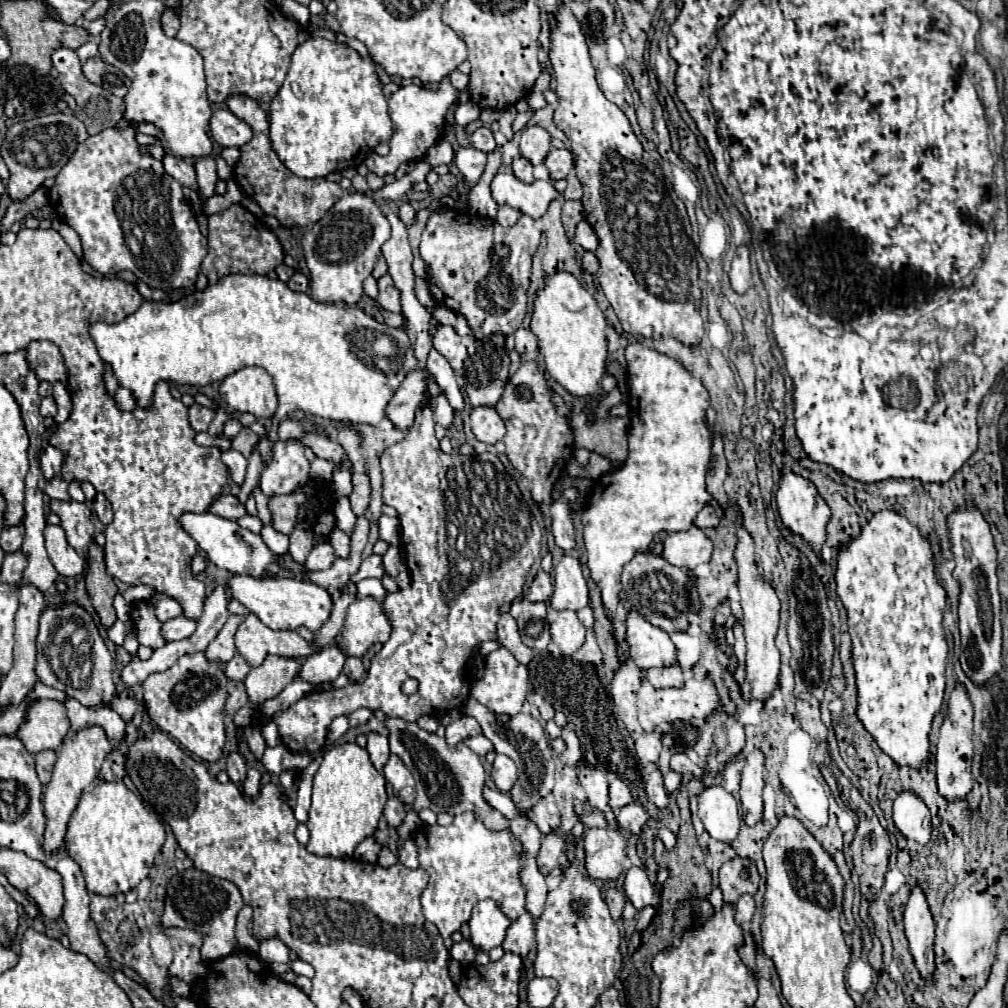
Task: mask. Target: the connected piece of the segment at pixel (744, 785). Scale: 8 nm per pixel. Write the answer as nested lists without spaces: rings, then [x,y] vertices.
[[[760,750],[746,756],[742,766],[740,800],[742,814],[748,826],[762,820],[762,788],[764,788],[764,756]]]

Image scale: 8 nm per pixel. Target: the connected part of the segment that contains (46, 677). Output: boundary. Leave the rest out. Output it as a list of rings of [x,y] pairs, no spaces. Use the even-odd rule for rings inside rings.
[[[62,606],[62,608],[50,608],[40,616],[40,632],[36,638],[36,646],[38,646],[38,664],[36,664],[36,674],[38,678],[52,688],[64,690],[68,696],[76,698],[80,704],[84,704],[86,708],[96,706],[96,704],[106,704],[108,708],[114,708],[120,718],[124,722],[134,720],[134,716],[140,712],[140,704],[134,696],[126,696],[122,698],[112,682],[112,656],[106,648],[106,644],[102,642],[98,628],[92,620],[92,616],[76,606]],[[66,626],[74,626],[86,630],[86,638],[82,644],[72,644],[72,638],[66,636],[60,640],[60,630]],[[78,686],[86,686],[86,688],[78,688]]]

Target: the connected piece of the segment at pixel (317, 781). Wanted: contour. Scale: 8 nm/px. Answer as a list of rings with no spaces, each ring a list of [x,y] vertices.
[[[338,744],[330,748],[314,774],[312,806],[306,824],[310,830],[310,842],[306,850],[316,856],[350,858],[354,848],[376,832],[386,798],[384,774],[370,764],[364,748],[358,744]]]

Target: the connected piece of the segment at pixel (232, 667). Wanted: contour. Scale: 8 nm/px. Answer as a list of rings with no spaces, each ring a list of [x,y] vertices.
[[[236,654],[230,662],[226,662],[226,676],[232,680],[244,680],[248,670],[250,670],[250,666],[240,654]]]

